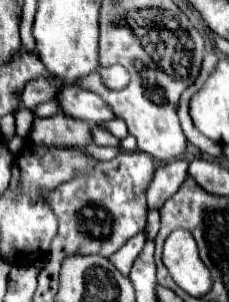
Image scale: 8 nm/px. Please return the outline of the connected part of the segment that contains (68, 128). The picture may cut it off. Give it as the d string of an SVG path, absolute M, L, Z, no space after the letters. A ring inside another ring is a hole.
M69 115L35 117L29 129L29 139L35 145L77 145L85 147L91 139L91 129L81 119L71 119Z

